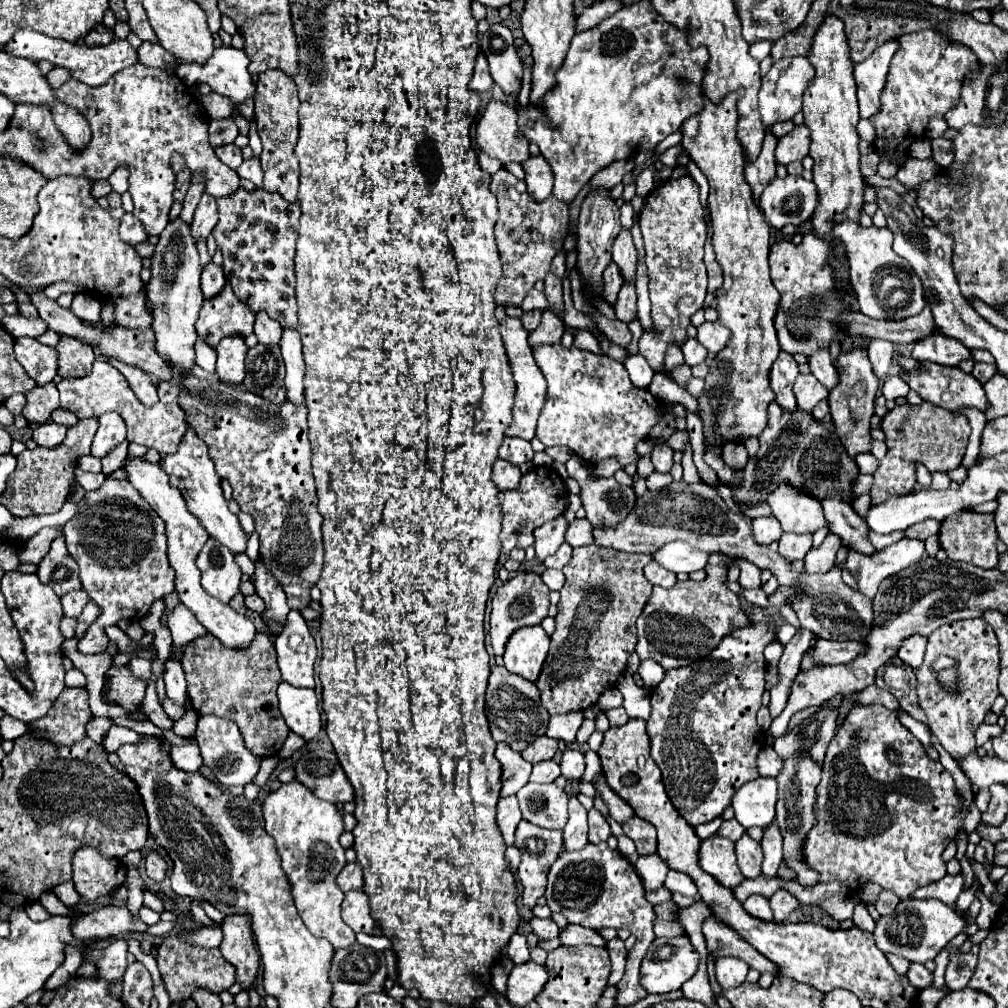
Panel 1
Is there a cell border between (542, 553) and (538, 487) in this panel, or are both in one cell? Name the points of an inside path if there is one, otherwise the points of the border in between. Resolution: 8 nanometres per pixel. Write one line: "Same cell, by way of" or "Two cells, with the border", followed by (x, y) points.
Two cells, with the border (533, 545), (534, 531), (539, 526), (545, 524), (545, 522), (557, 519), (559, 516), (563, 515)

